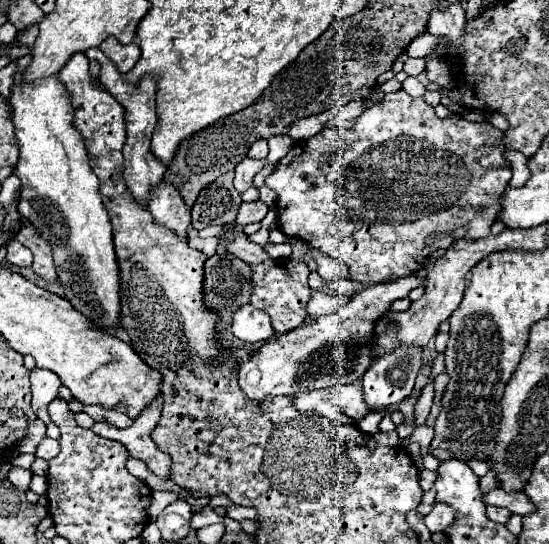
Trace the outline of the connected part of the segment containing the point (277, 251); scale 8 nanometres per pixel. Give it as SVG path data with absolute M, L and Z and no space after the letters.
M268 243L268 245L264 245L264 249L268 251L270 257L276 257L276 259L290 255L290 245L288 245L288 243L282 243L282 245L272 245L272 243Z

